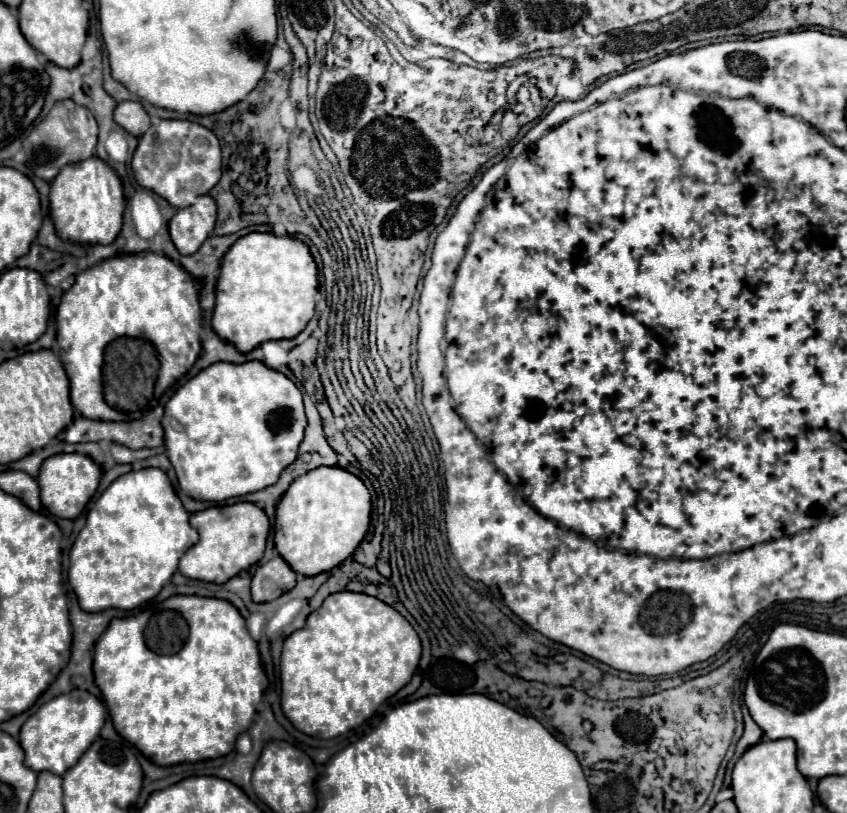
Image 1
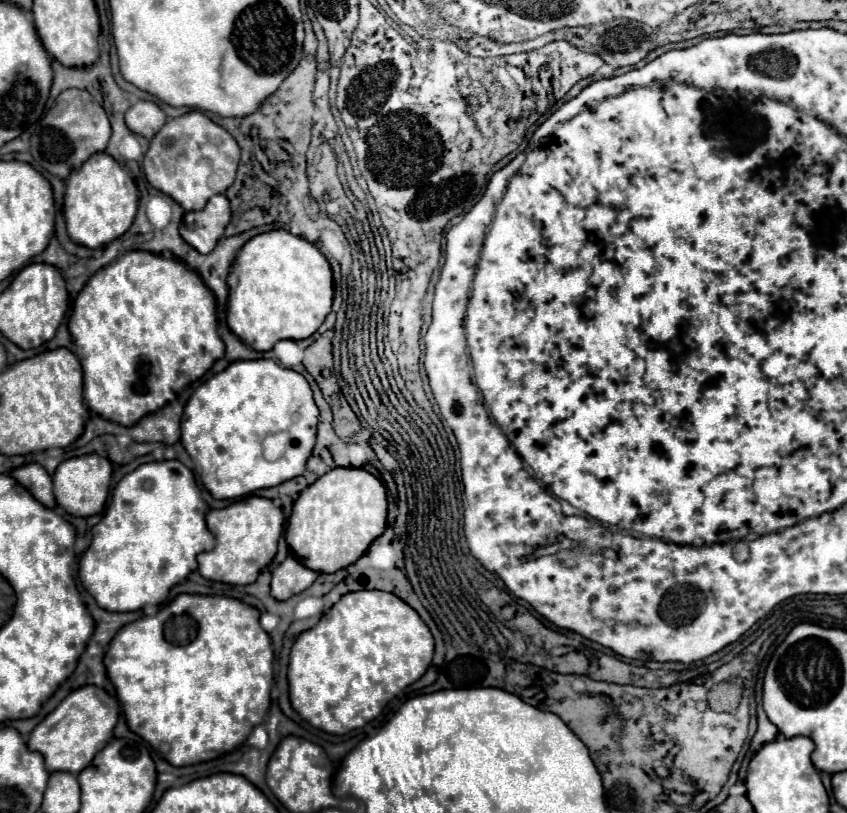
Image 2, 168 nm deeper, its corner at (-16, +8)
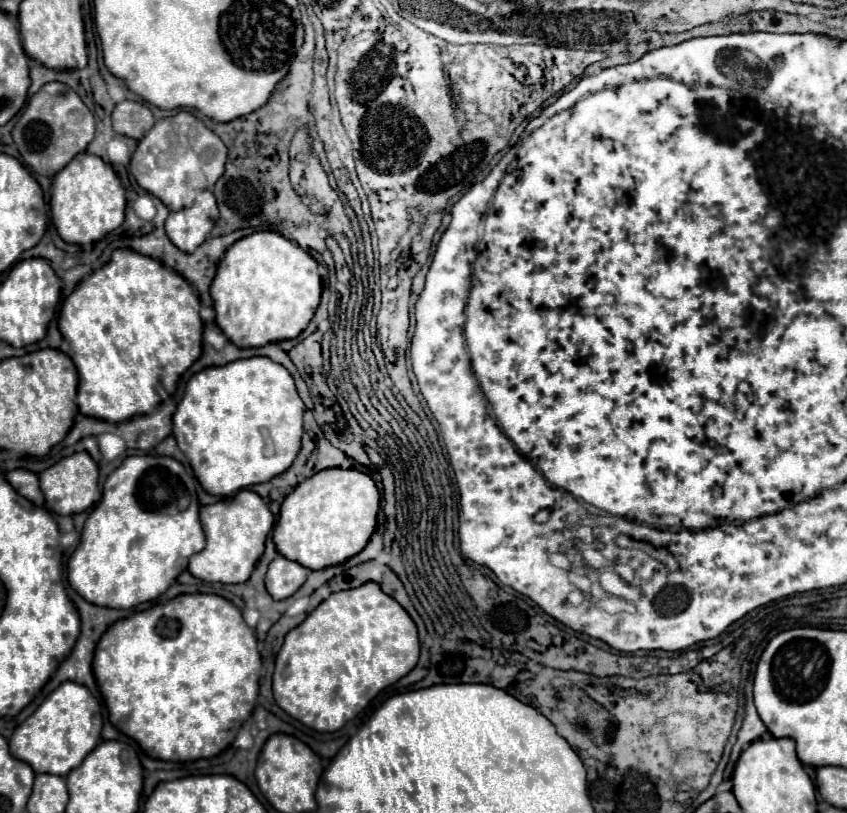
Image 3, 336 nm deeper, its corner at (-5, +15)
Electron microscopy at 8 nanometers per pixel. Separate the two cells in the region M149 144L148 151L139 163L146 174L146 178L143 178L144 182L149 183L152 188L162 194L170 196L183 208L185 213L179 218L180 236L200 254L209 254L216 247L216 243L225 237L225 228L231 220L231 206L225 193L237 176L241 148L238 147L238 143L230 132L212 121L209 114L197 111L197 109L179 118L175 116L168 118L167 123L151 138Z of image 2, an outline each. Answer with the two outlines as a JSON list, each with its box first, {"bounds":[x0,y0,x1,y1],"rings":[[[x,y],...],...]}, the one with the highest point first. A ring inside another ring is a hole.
[{"bounds":[139,109,241,212],"rings":[[[197,109],[180,116],[168,118],[164,127],[151,138],[150,146],[144,155],[139,166],[144,168],[147,182],[152,188],[160,191],[166,196],[170,196],[174,201],[183,208],[185,212],[198,211],[204,209],[208,200],[215,194],[226,193],[226,189],[234,183],[237,176],[237,169],[241,160],[241,148],[230,132],[227,132],[222,126],[209,118],[209,114],[205,114]]]},{"bounds":[179,193,231,255],"rings":[[[225,193],[215,194],[208,200],[204,209],[185,212],[179,218],[179,233],[183,240],[192,246],[200,254],[206,255],[212,252],[216,243],[225,237],[225,228],[231,220],[231,206]]]}]

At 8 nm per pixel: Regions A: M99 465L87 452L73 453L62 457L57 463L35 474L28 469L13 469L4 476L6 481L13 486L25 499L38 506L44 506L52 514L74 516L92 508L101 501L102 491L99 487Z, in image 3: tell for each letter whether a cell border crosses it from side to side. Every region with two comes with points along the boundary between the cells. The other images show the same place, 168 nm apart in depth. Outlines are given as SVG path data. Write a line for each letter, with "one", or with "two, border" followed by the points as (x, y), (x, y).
A: two, border (38, 474), (40, 490), (44, 505)

